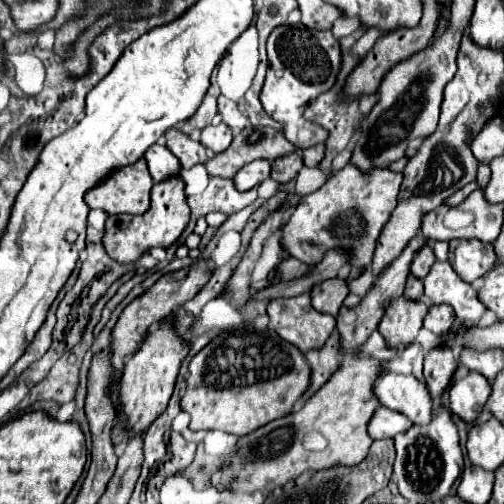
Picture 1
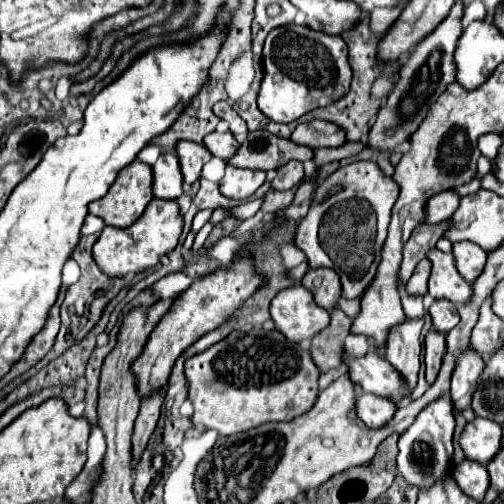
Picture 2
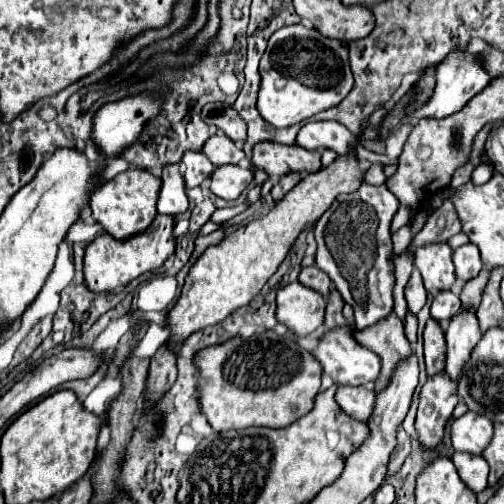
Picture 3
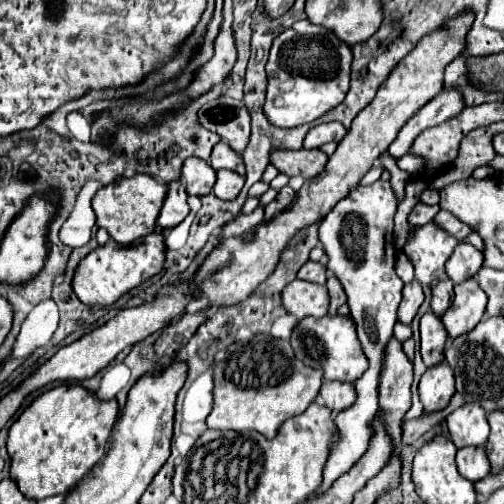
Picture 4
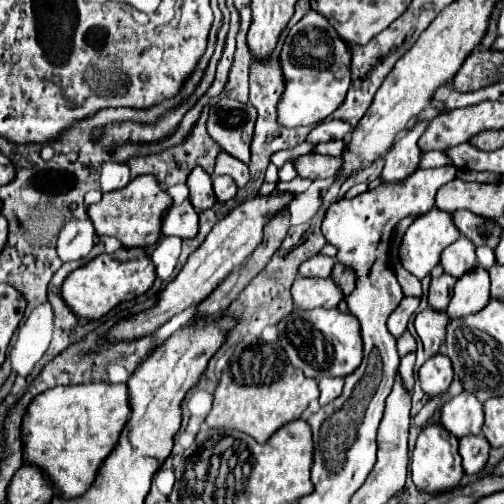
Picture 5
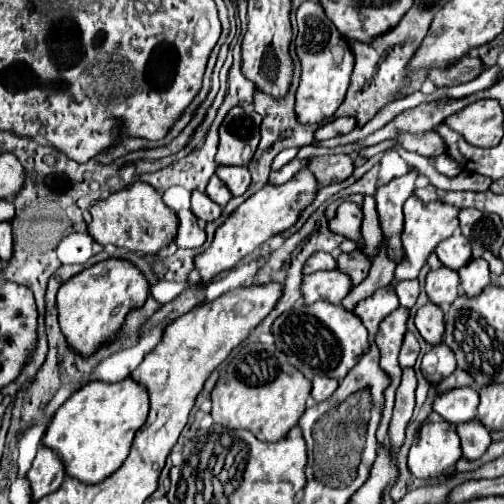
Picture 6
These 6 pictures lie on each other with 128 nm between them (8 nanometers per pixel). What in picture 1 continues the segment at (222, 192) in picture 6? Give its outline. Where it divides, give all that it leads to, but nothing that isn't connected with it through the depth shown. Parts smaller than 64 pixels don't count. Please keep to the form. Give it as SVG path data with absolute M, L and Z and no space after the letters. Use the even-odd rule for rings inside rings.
M254 160L252 164L246 164L244 168L238 170L238 174L234 176L234 184L238 190L244 192L244 190L258 186L258 182L266 176L270 176L270 162L268 160Z

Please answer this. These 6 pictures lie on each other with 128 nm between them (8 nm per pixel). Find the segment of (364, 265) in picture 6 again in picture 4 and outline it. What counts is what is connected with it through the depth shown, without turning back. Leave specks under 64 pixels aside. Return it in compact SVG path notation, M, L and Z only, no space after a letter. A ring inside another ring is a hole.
M330 276L328 282L326 282L326 288L328 288L328 294L330 294L330 308L328 308L328 316L336 316L336 310L346 304L346 294L338 282L336 276Z

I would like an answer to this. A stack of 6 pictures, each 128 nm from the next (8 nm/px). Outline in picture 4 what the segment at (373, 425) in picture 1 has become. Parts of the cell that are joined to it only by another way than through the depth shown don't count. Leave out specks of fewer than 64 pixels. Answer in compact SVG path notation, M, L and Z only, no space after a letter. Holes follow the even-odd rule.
M328 382L322 386L320 396L328 404L328 408L332 408L332 412L342 412L356 402L356 388L352 384Z

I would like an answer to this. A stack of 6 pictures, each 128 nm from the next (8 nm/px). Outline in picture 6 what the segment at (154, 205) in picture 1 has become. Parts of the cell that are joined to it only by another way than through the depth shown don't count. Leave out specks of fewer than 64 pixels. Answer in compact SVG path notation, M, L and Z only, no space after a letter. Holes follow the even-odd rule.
M108 258L72 276L58 290L58 320L68 344L80 354L92 354L116 334L130 310L146 302L148 292L150 284L146 276L130 260Z

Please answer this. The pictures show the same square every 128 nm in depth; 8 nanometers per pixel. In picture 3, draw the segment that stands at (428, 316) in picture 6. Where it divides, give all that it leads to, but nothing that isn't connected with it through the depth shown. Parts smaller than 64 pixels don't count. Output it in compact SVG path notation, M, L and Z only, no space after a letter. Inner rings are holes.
M428 320L424 330L424 360L426 360L426 374L428 378L444 372L446 364L446 340L444 330L436 320Z

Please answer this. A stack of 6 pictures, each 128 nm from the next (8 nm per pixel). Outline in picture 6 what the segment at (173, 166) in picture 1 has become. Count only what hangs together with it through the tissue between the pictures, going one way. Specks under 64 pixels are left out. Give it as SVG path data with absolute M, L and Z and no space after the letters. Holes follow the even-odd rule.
M192 210L178 212L178 232L174 244L178 248L198 248L206 242L206 232Z

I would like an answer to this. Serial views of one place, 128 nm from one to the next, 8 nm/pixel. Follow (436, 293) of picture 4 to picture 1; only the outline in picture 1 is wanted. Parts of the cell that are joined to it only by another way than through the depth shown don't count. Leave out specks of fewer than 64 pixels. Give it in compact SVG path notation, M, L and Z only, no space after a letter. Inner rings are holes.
M446 304L440 306L430 306L428 316L424 318L424 328L434 332L434 334L444 334L450 330L454 324L454 310L448 308Z

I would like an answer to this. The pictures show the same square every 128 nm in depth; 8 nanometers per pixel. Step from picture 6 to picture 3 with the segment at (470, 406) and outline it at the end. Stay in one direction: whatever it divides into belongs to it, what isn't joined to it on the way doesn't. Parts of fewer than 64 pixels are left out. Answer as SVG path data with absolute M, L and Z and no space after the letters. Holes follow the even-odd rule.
M466 412L452 422L452 446L456 452L482 454L494 436L494 424L476 412Z

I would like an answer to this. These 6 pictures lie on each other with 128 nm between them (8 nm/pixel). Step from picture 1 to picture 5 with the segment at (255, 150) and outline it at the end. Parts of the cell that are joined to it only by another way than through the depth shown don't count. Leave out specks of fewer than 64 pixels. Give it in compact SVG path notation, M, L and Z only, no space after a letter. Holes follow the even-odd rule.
M310 152L304 156L294 158L294 168L298 176L316 180L316 178L334 178L336 172L340 170L340 158L334 156L324 156L318 152Z

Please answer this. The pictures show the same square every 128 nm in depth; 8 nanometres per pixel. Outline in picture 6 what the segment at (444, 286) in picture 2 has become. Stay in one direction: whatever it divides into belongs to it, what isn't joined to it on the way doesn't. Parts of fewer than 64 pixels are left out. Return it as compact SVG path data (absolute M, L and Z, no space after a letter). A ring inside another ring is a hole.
M410 196L410 200L404 204L404 230L402 230L404 256L402 256L400 264L396 266L394 280L400 282L400 280L408 280L408 278L418 278L422 266L426 264L426 260L434 252L434 248L442 240L452 236L456 230L458 230L458 208L456 206L442 204L438 200L430 202L430 204L422 204L414 196Z

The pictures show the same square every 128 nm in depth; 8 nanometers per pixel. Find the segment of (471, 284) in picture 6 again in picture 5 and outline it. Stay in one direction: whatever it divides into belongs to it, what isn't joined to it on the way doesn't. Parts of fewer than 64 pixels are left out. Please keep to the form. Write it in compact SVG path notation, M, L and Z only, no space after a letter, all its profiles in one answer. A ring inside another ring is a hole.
M474 268L466 272L466 276L462 276L454 286L454 294L446 310L448 318L460 320L464 316L480 312L480 308L484 308L484 304L488 304L490 300L488 286L490 286L490 280L486 270Z

